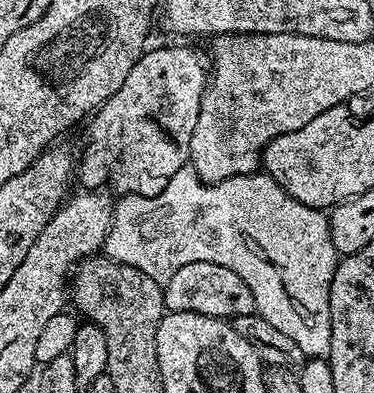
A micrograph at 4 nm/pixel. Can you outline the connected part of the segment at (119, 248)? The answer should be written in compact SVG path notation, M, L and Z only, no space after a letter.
M190 165L177 169L177 173L173 173L173 177L167 182L165 189L161 189L155 195L127 193L120 199L123 200L120 203L118 200L114 204L111 228L107 234L107 239L103 242L103 251L106 258L112 259L112 261L121 265L129 265L133 269L145 273L145 277L153 277L153 281L157 281L161 285L167 283L169 277L173 277L173 273L177 273L177 269L181 269L181 265L190 265L193 261L213 261L213 265L225 265L225 269L233 269L233 273L237 273L237 277L241 277L241 281L245 281L245 285L249 285L249 293L253 293L255 310L258 315L265 317L265 321L269 321L269 325L274 325L280 333L286 333L293 341L297 341L297 345L302 349L304 356L330 356L329 285L333 281L337 252L331 240L330 218L320 208L301 205L301 201L289 197L289 193L285 193L285 189L281 189L281 185L277 185L277 181L270 179L266 173L229 177L220 183L204 183L203 178Z

